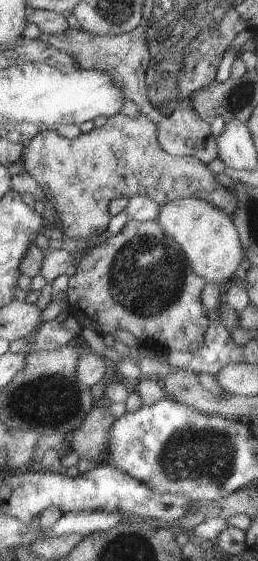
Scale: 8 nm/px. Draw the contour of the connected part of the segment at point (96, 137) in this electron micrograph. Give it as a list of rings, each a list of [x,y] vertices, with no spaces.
[[[118,113],[111,116],[104,126],[91,128],[89,132],[83,132],[79,137],[71,139],[63,137],[55,130],[42,130],[25,147],[21,164],[39,183],[47,199],[52,202],[51,205],[60,213],[63,223],[61,235],[65,238],[105,238],[113,219],[108,215],[109,205],[120,197],[131,199],[135,196],[147,196],[163,206],[189,197],[201,198],[233,215],[235,221],[235,215],[241,207],[238,195],[223,185],[218,175],[204,161],[191,156],[174,156],[165,150],[160,142],[160,127],[143,113],[136,117]]]

